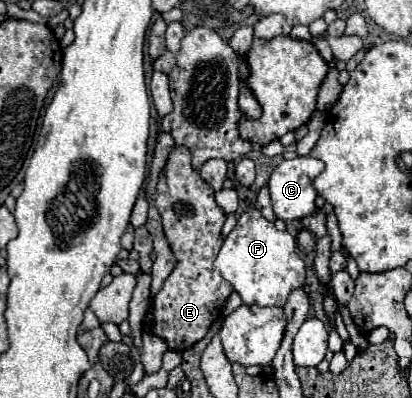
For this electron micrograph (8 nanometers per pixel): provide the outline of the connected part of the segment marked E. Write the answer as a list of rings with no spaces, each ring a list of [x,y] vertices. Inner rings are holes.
[[[175,148],[167,160],[167,168],[157,182],[155,204],[163,218],[165,236],[177,258],[177,266],[163,282],[163,288],[153,296],[153,322],[145,326],[145,332],[163,338],[169,350],[183,352],[199,342],[213,320],[223,308],[233,286],[213,266],[219,248],[223,246],[221,228],[227,214],[217,206],[211,186],[207,186],[199,172],[191,168],[191,152],[187,148]]]

